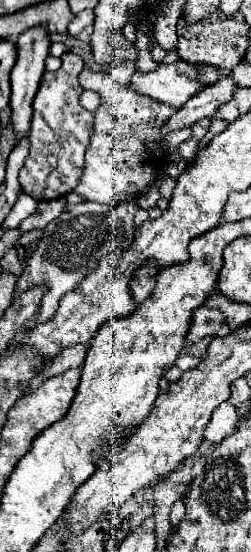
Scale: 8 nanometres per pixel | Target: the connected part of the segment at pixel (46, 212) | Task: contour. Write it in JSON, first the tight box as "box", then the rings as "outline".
{"box":[20,197,66,233],"outline":[[[60,197],[56,201],[54,199],[52,201],[40,201],[38,211],[34,215],[30,215],[26,221],[22,221],[20,223],[20,229],[24,233],[30,231],[30,229],[44,229],[52,219],[56,219],[62,213],[64,205],[66,205],[66,199],[64,197]]]}

